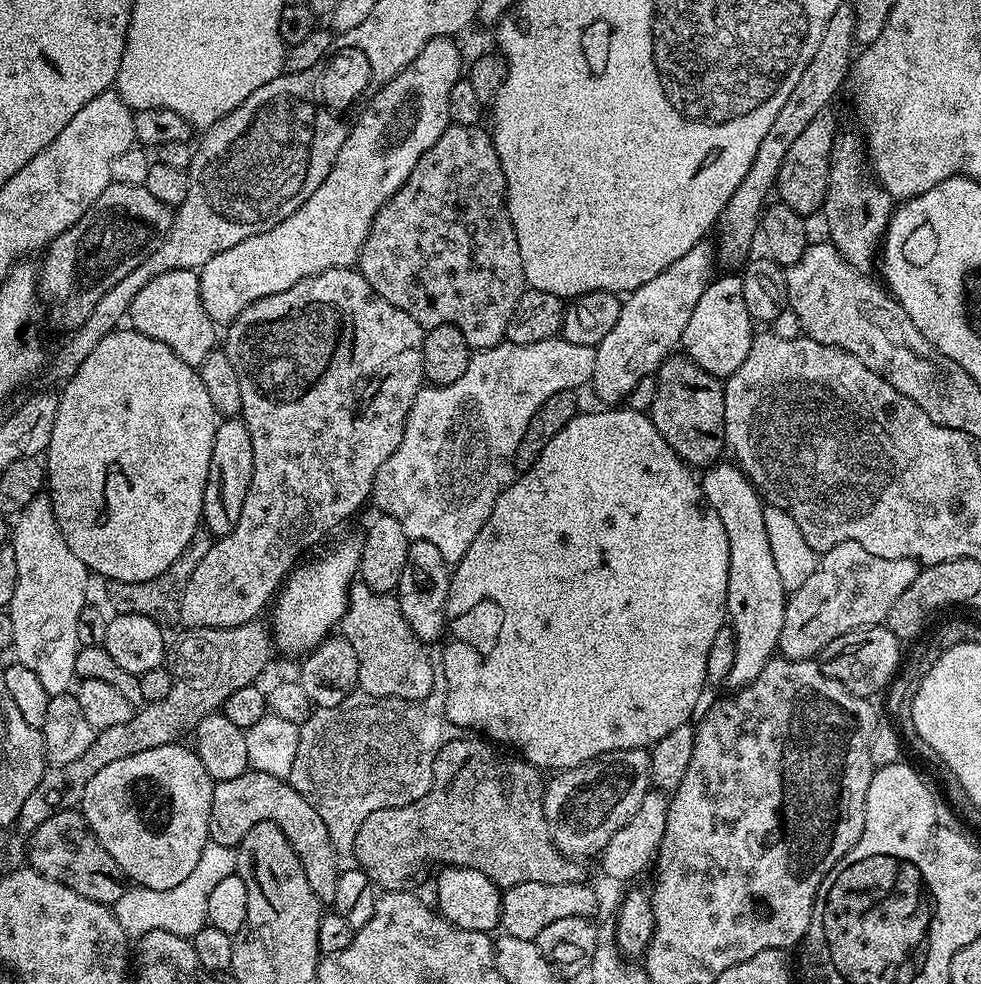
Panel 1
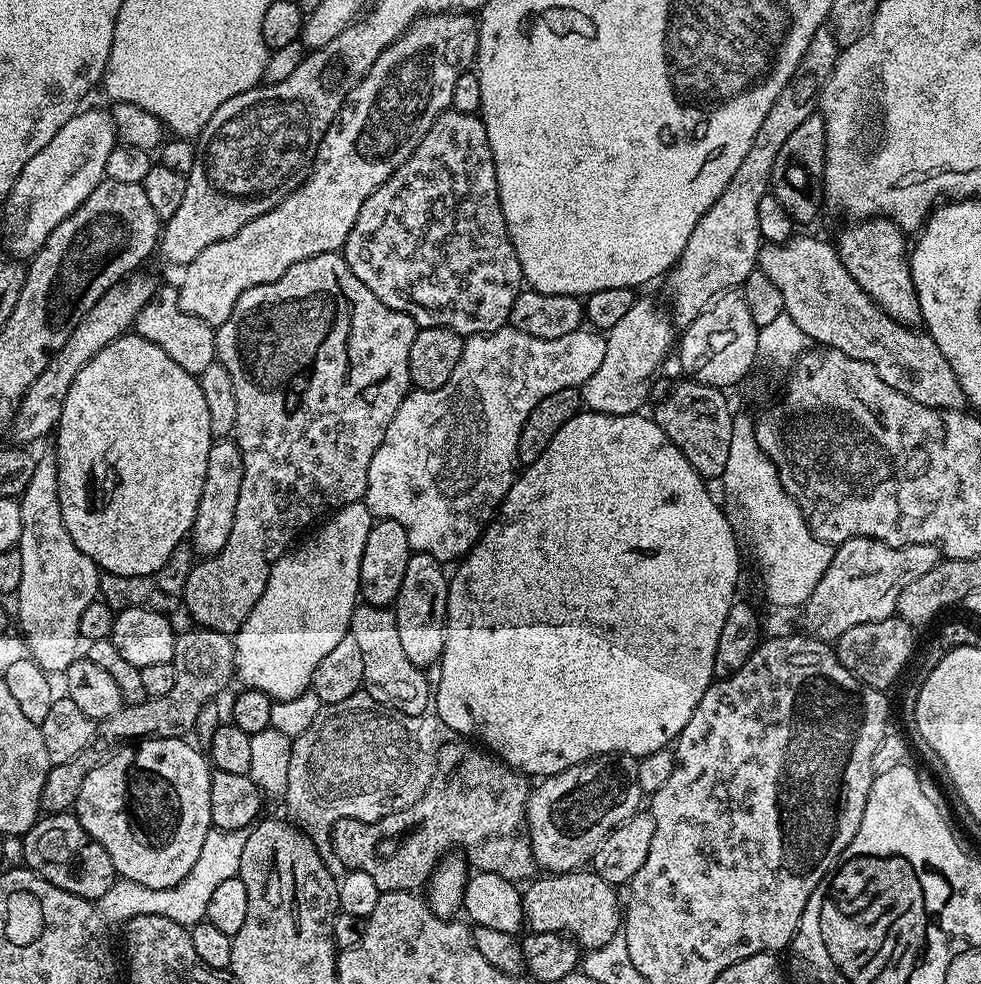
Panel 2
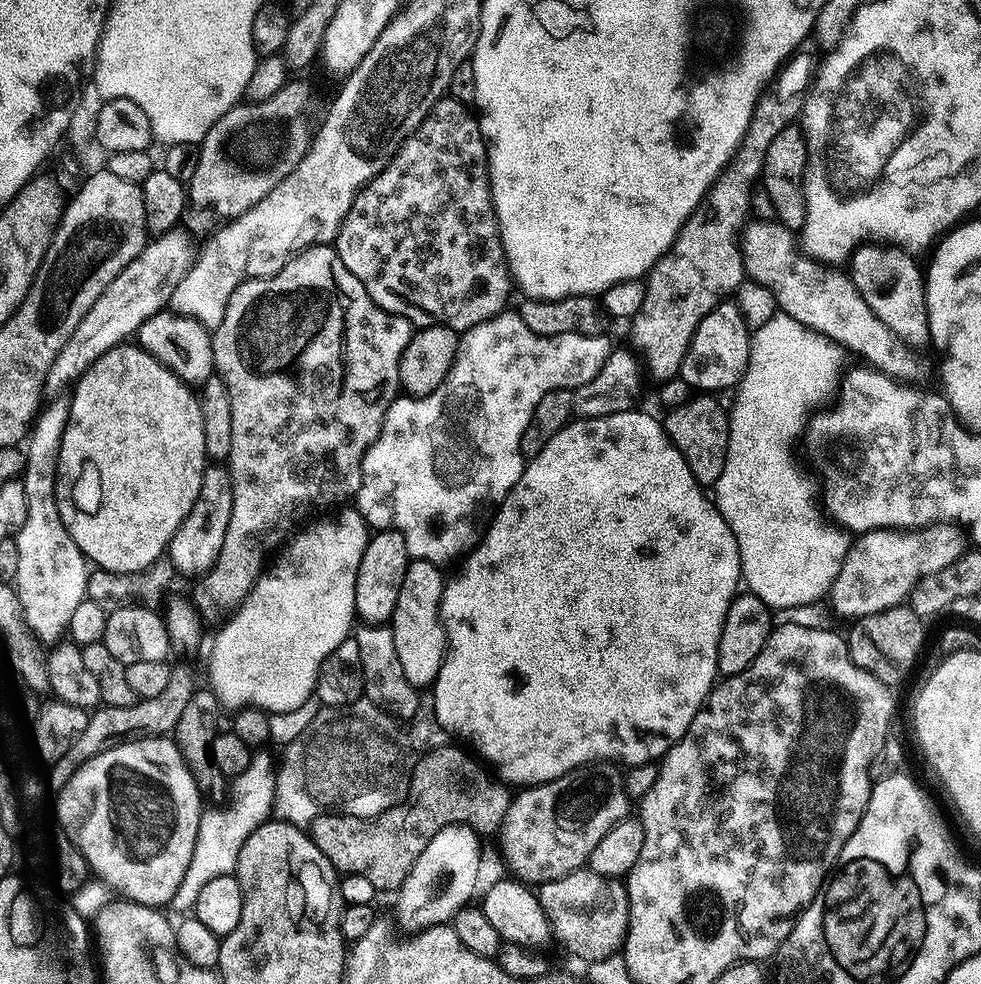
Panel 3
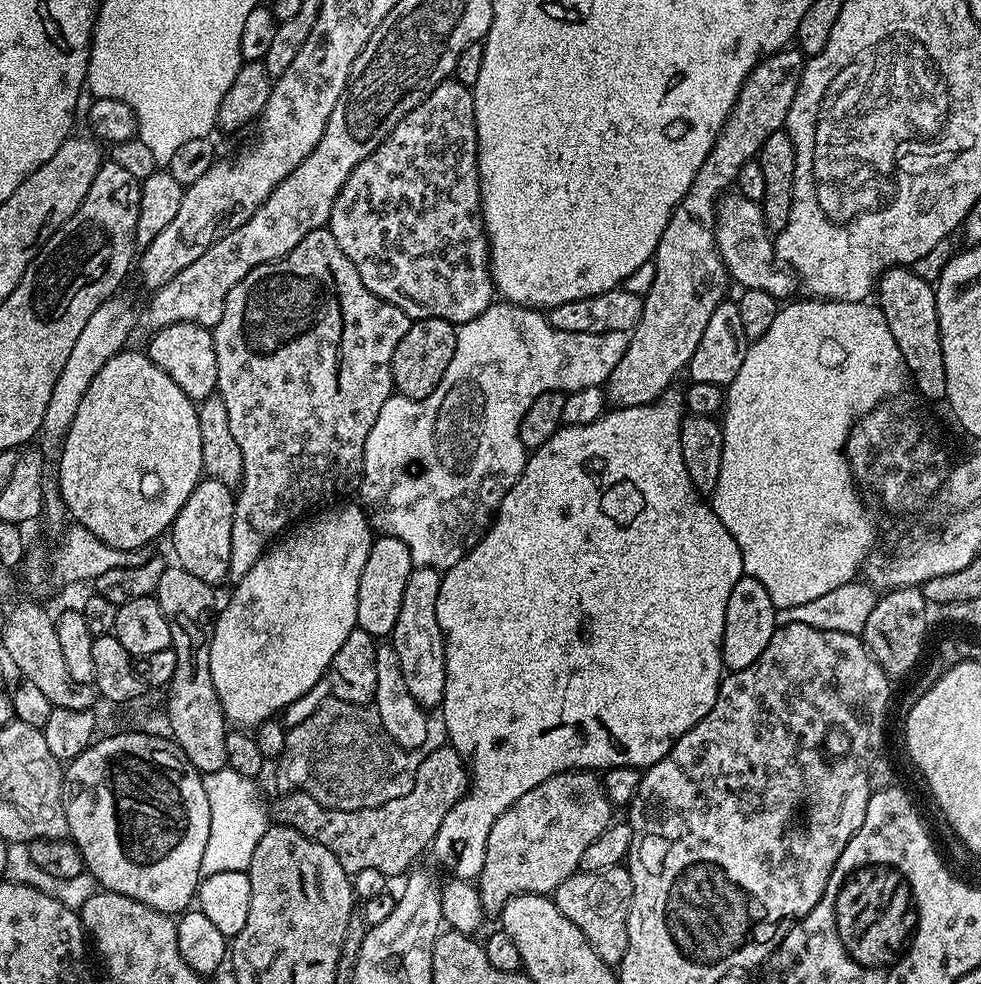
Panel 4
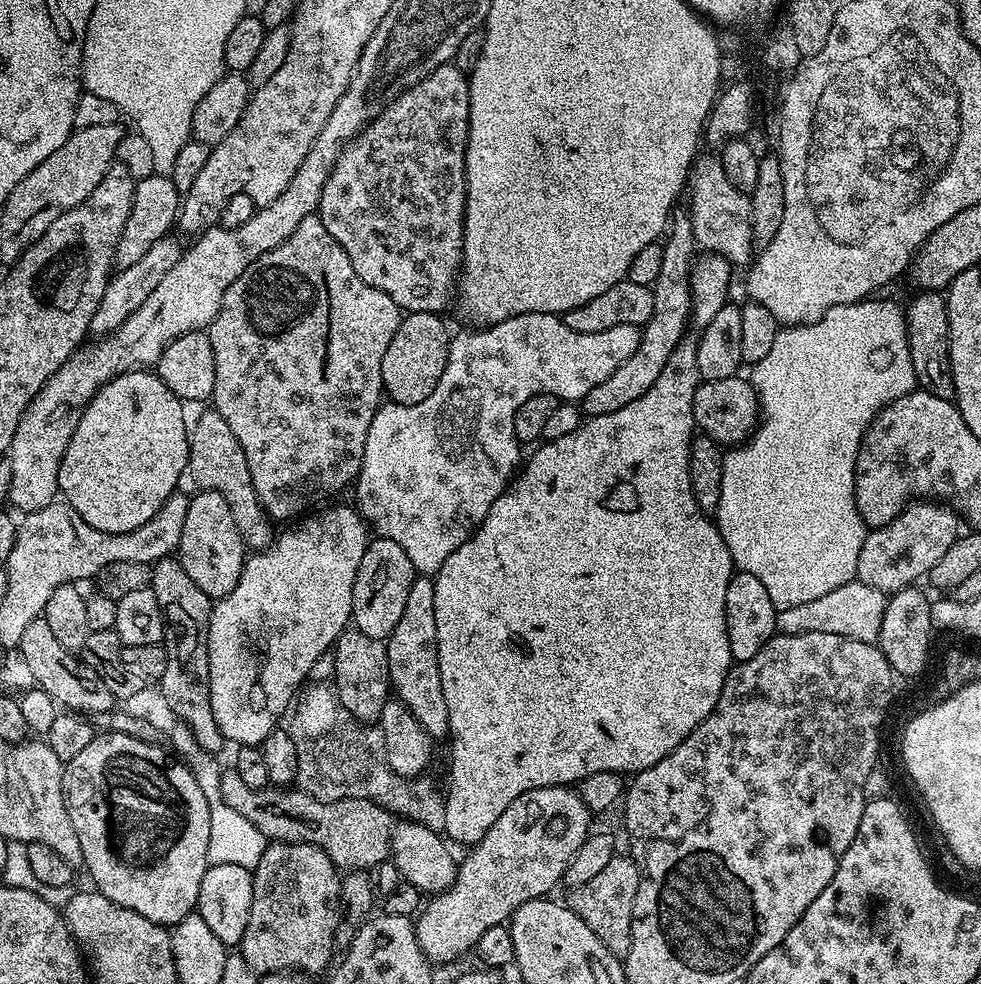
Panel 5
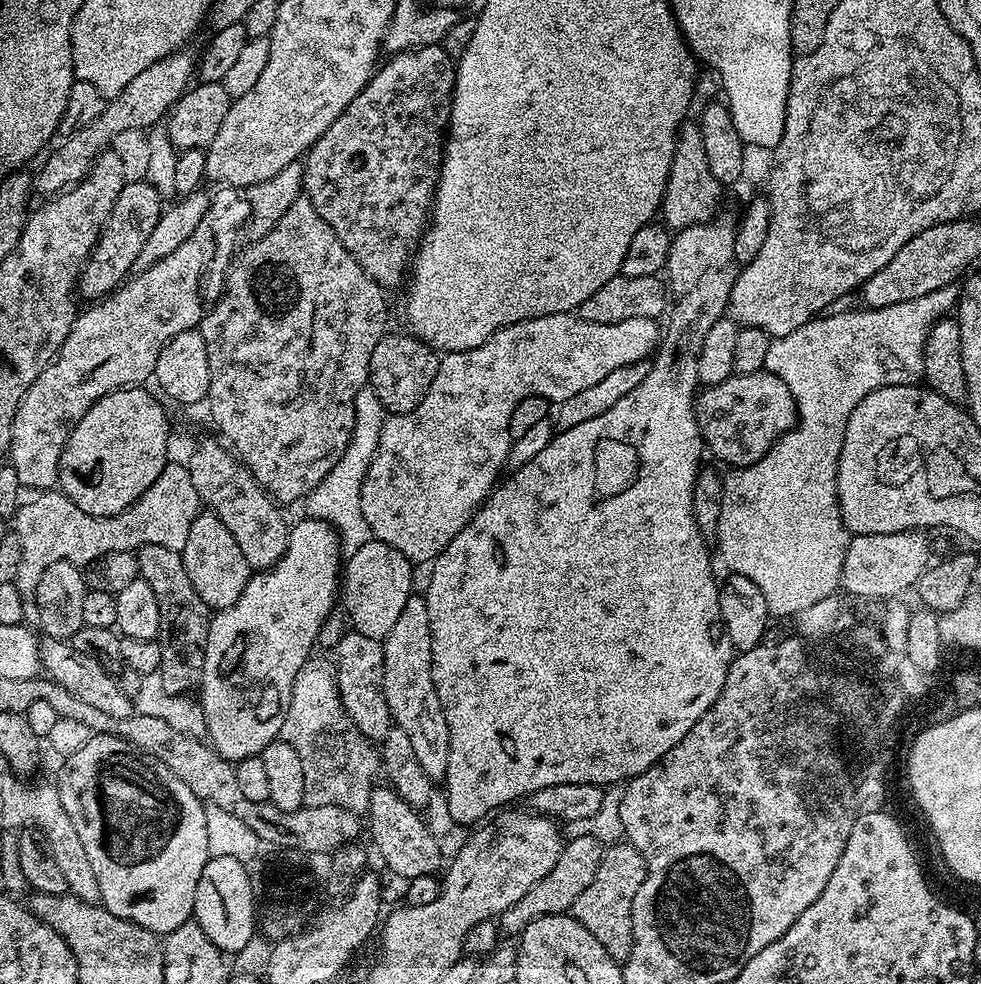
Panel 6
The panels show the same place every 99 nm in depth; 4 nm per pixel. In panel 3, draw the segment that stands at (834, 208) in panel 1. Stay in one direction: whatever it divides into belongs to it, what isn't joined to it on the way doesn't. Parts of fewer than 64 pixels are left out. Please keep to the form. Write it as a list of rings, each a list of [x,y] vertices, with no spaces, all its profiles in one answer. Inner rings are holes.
[[[869,242],[852,253],[850,275],[858,294],[880,321],[909,348],[921,350],[929,347],[932,335],[924,293],[925,273],[916,260],[913,253],[902,248]]]

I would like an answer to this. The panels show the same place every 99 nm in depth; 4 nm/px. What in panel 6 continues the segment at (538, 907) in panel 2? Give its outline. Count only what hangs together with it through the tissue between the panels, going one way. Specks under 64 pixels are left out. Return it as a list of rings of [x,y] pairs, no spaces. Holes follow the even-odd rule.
[[[621,842],[621,844],[607,845],[604,848],[604,856],[600,859],[598,874],[594,874],[594,882],[578,894],[578,898],[572,903],[570,914],[610,954],[617,960],[627,960],[630,950],[634,946],[634,922],[632,921],[632,899],[634,894],[642,886],[642,882],[648,873],[648,864],[642,858],[642,854],[633,844]]]

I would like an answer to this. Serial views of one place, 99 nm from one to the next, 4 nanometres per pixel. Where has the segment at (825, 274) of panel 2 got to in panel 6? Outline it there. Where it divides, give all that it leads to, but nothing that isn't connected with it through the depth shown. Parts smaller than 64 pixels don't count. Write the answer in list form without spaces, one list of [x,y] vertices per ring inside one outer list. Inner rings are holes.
[[[685,122],[676,133],[676,149],[670,162],[670,174],[664,191],[664,201],[660,203],[662,220],[669,229],[688,228],[691,224],[707,221],[712,207],[720,200],[722,186],[710,174],[710,162],[706,162],[706,146],[695,123]]]

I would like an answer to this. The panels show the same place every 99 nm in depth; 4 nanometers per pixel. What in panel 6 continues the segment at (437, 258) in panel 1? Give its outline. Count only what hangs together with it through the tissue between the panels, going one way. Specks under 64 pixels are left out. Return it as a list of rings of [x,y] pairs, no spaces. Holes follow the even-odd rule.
[[[428,44],[425,48],[411,48],[409,52],[398,52],[389,55],[387,59],[383,61],[384,66],[382,64],[373,71],[371,80],[358,94],[358,98],[354,98],[354,102],[350,102],[350,106],[346,106],[346,110],[342,110],[342,114],[338,114],[338,118],[334,118],[334,122],[330,122],[328,129],[312,143],[302,160],[304,165],[303,195],[314,206],[314,210],[322,214],[330,230],[338,234],[342,246],[346,246],[346,250],[356,259],[358,266],[362,266],[364,273],[381,286],[396,284],[400,279],[401,281],[405,279],[406,265],[409,263],[408,251],[411,248],[413,251],[414,245],[425,231],[426,221],[430,216],[430,205],[436,191],[446,129],[452,115],[452,92],[456,89],[456,64],[453,57],[449,56],[440,44]]]

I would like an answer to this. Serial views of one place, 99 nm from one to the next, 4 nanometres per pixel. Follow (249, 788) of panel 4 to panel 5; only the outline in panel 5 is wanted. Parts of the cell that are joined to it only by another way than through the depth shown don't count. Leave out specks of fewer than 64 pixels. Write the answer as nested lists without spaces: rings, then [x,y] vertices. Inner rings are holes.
[[[190,746],[184,752],[183,759],[191,768],[198,786],[202,786],[202,794],[206,794],[206,802],[210,806],[210,846],[208,847],[208,863],[225,864],[226,866],[242,866],[246,869],[254,869],[262,858],[262,854],[270,843],[247,818],[234,806],[226,806],[219,790],[222,765],[216,761],[217,757],[210,752],[204,752],[197,746]]]

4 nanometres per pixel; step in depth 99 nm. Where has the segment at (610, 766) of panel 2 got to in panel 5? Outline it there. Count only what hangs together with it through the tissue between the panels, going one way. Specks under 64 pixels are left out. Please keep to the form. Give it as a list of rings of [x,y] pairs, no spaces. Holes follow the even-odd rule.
[[[572,786],[539,788],[514,798],[514,802],[502,810],[502,818],[498,818],[498,822],[486,830],[477,844],[471,845],[469,852],[472,853],[459,861],[452,887],[433,895],[429,899],[432,901],[429,904],[427,901],[426,907],[415,917],[416,941],[429,961],[439,965],[447,960],[456,960],[467,952],[469,955],[475,949],[478,938],[482,938],[482,933],[490,930],[490,926],[511,921],[518,906],[547,897],[551,893],[548,891],[563,881],[564,872],[570,866],[574,854],[590,835],[592,820],[593,813],[588,811],[579,791]]]

